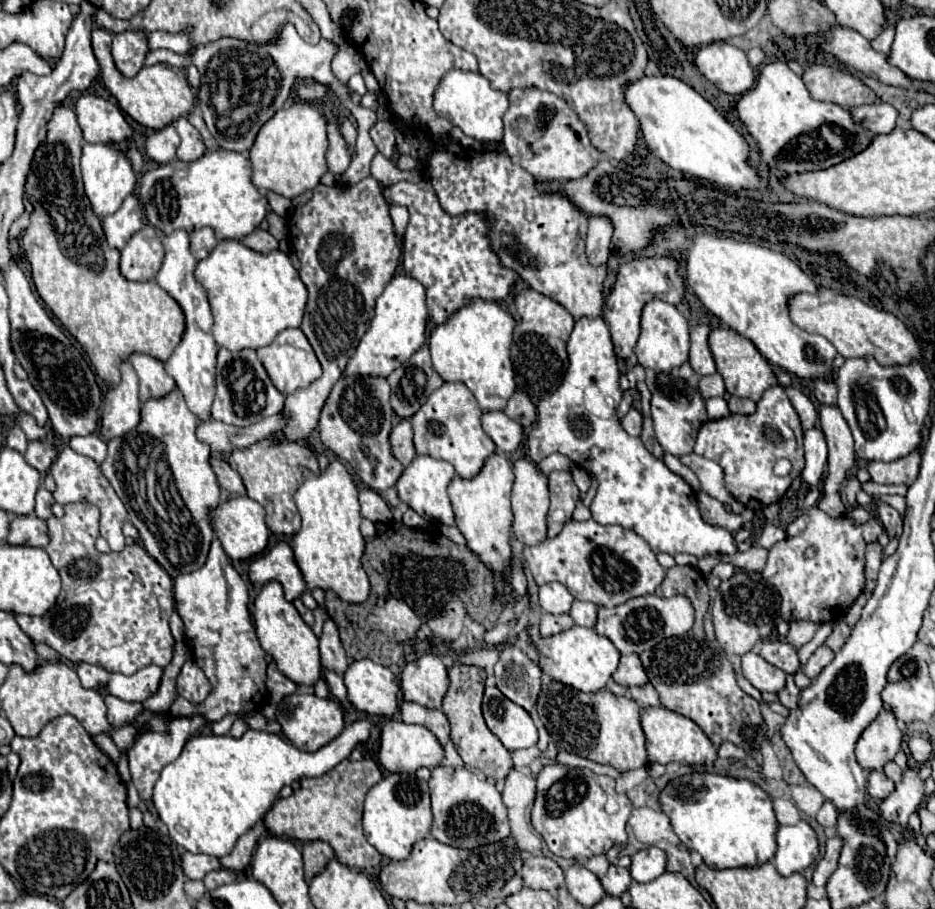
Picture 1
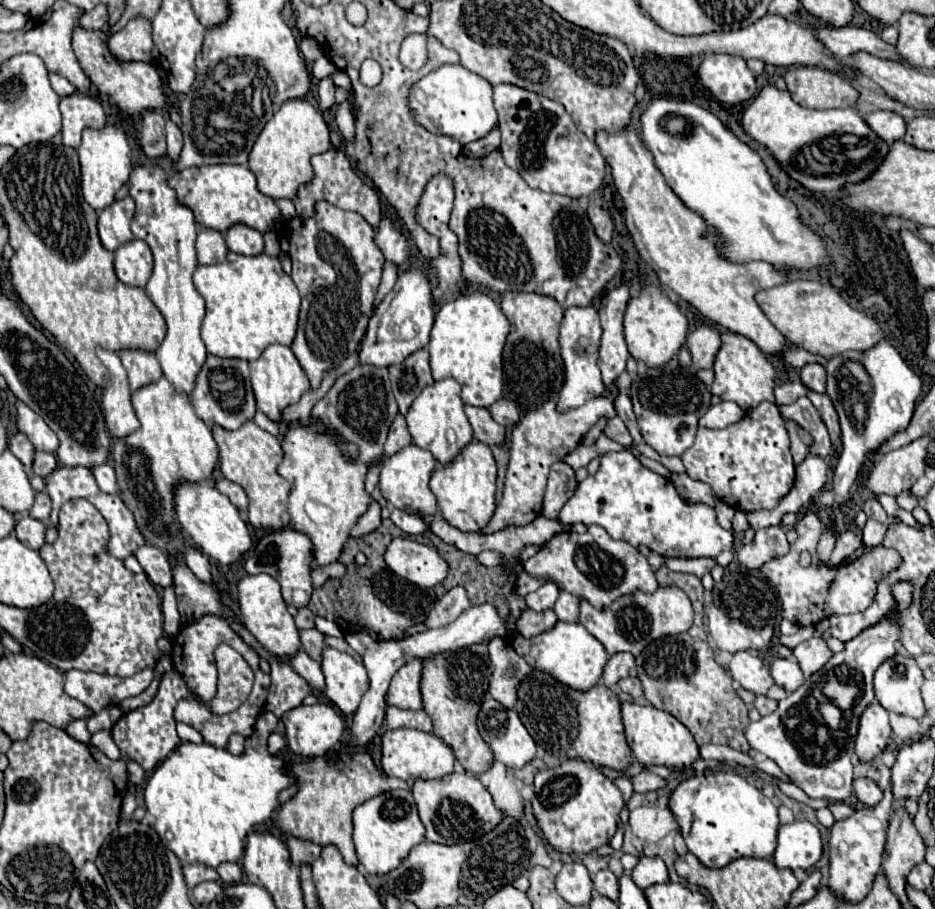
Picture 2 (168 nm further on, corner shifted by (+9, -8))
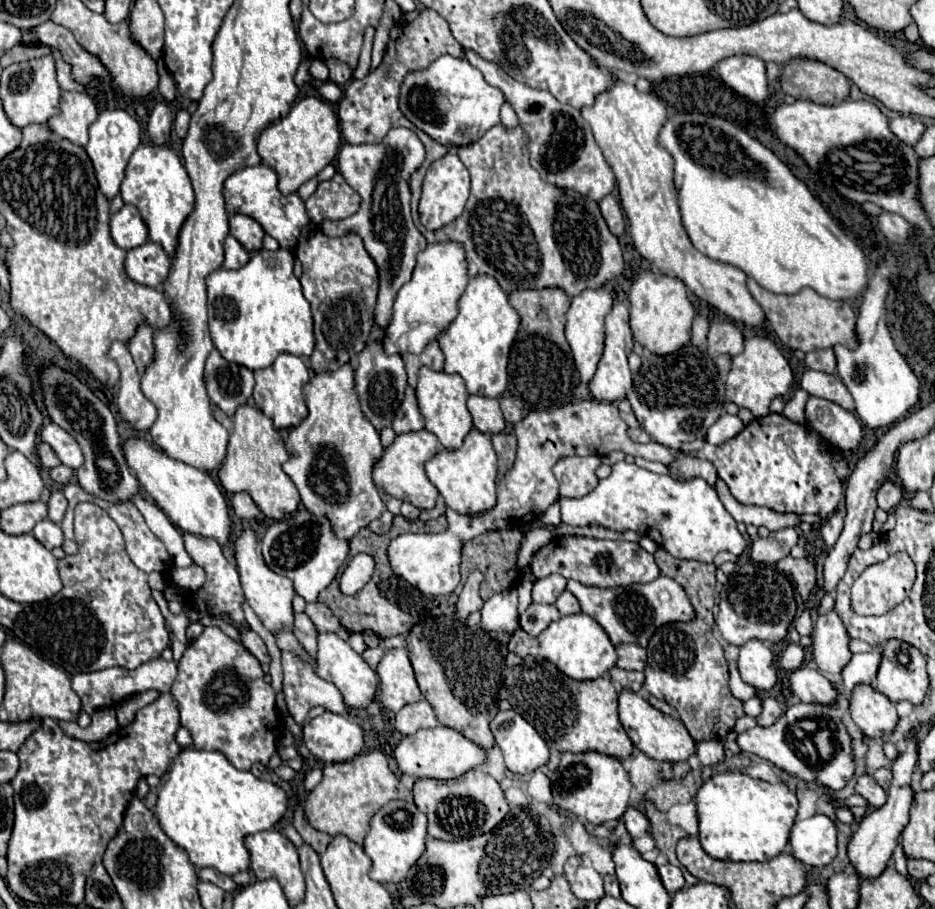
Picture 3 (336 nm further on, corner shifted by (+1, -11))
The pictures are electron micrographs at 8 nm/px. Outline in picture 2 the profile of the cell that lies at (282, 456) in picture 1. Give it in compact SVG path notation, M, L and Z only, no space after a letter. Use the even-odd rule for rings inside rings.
M251 421L237 431L227 431L213 425L213 437L219 445L221 473L229 481L241 485L249 497L249 523L265 531L285 529L289 525L289 513L285 503L287 503L291 485L277 473L277 465L281 463L281 457L285 457L279 441Z

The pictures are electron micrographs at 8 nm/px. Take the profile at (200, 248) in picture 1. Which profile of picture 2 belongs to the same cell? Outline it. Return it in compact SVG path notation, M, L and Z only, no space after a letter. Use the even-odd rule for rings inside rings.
M199 229L195 247L197 247L197 263L199 265L221 263L227 255L227 245L225 245L223 235L213 229Z

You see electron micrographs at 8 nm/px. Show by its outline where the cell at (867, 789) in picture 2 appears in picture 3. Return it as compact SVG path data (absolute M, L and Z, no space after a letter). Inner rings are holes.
M869 774L859 776L859 780L857 780L857 784L855 784L855 792L861 794L861 796L863 796L871 806L875 806L875 808L883 806L885 800L887 800L885 790L883 790L883 788L873 780L873 776L869 776Z

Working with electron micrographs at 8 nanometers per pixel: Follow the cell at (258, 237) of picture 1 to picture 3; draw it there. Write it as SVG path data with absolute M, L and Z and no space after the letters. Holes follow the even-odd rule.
M233 214L229 218L229 224L231 224L231 234L249 250L261 250L261 244L263 244L263 228L259 226L259 222L255 222L251 216L245 216L245 214Z

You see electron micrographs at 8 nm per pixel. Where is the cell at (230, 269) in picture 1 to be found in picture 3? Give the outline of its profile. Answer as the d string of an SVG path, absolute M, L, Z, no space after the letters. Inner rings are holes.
M261 250L255 258L251 258L239 270L219 268L207 276L207 314L209 314L209 330L215 348L221 356L233 364L241 364L249 370L261 370L273 364L273 360L281 354L293 354L299 358L309 358L315 348L313 336L313 316L309 302L301 292L301 282L293 274L293 254L289 250Z

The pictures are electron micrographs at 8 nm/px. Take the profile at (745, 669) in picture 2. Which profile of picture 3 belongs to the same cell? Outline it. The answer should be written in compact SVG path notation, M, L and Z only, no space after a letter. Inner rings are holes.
M753 638L749 642L745 642L739 648L739 660L737 660L741 678L755 686L757 690L771 690L777 682L777 670L773 664L773 652L771 648Z

